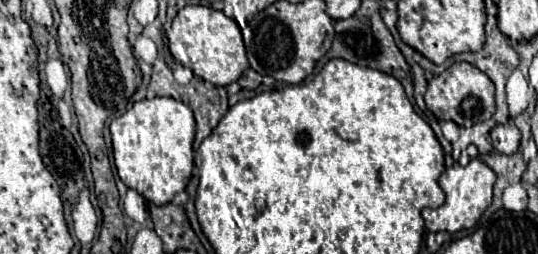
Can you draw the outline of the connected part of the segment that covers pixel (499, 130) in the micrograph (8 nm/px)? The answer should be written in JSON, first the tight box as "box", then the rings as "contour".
{"box":[491,123,521,155],"contour":[[[505,123],[499,125],[491,131],[491,143],[493,149],[503,153],[503,155],[513,155],[519,149],[519,141],[521,141],[521,133],[513,123]]]}

